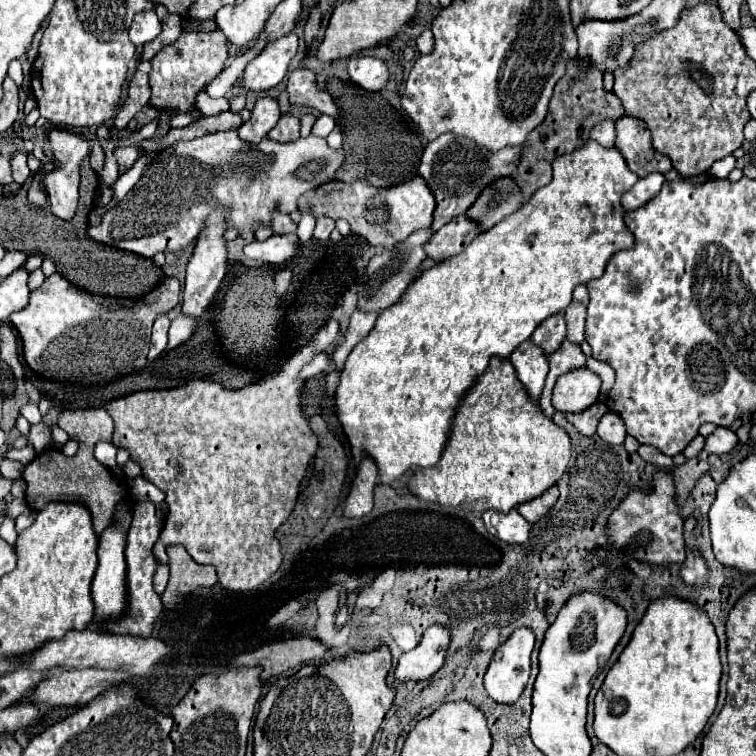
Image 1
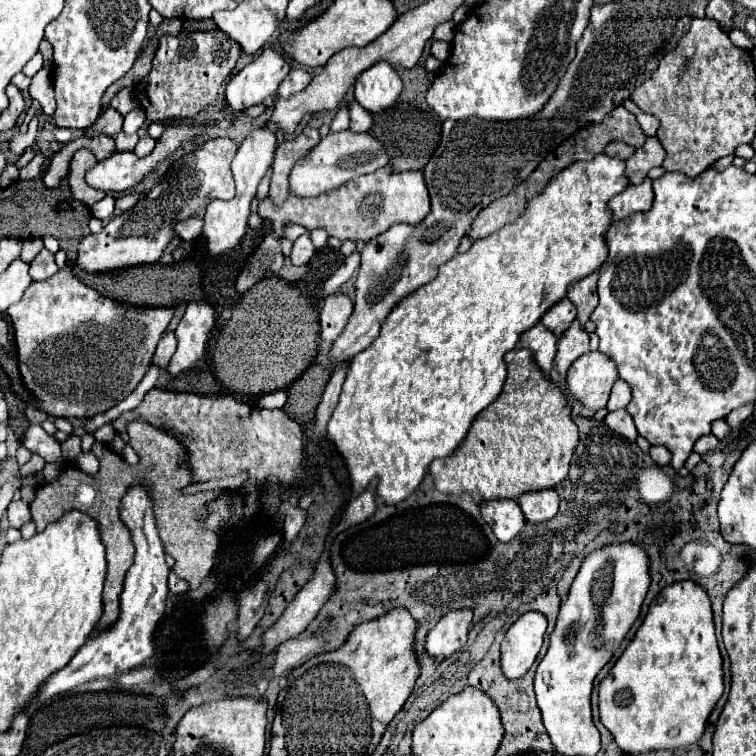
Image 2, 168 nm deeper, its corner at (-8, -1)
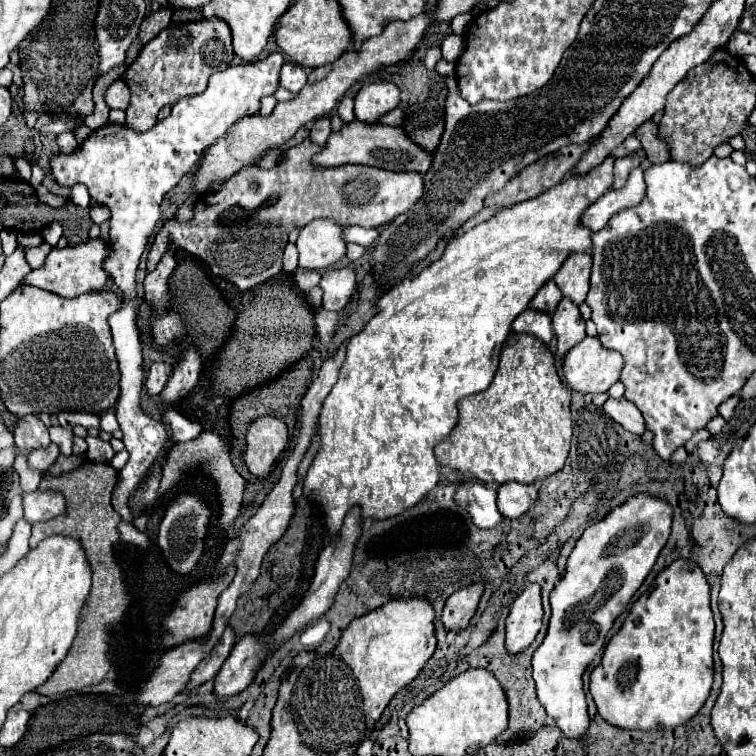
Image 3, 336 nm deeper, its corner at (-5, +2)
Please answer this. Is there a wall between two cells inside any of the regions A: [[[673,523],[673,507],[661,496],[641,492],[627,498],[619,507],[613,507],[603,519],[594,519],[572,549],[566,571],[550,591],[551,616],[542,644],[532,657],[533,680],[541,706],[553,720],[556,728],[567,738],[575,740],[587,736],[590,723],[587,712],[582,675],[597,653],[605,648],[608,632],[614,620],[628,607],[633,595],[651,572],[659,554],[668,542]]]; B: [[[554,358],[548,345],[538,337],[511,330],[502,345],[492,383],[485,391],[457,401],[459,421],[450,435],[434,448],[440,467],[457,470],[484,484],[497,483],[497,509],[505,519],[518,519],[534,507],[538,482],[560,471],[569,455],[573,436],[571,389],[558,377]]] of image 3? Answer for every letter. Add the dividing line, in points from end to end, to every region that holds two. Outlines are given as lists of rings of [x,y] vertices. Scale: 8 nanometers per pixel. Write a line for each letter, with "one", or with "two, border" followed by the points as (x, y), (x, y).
A: one
B: two, border (537, 483), (506, 480), (498, 485)

